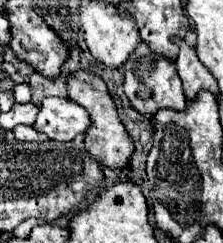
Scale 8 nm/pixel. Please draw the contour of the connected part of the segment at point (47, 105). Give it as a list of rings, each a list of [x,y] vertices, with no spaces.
[[[49,96],[41,102],[41,110],[33,126],[39,132],[45,132],[51,140],[69,142],[77,134],[85,134],[85,130],[91,126],[91,118],[77,102]]]

